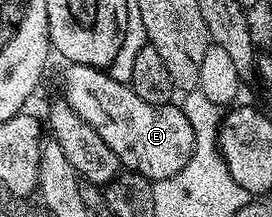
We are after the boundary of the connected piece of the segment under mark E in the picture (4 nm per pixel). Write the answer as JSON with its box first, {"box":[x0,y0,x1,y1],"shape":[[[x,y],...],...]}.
{"box":[60,64,194,182],"shape":[[[68,64],[65,72],[61,74],[60,80],[64,83],[63,99],[75,110],[86,123],[114,150],[116,157],[120,159],[121,165],[129,172],[139,172],[153,182],[170,178],[178,174],[187,164],[187,160],[194,150],[194,131],[190,122],[187,121],[183,107],[175,103],[164,104],[161,108],[150,106],[150,102],[142,102],[138,94],[128,84],[118,82],[114,77],[108,75],[107,71],[81,64]]]}

